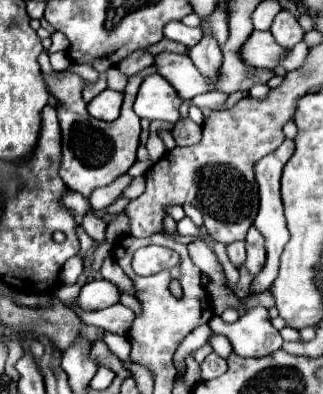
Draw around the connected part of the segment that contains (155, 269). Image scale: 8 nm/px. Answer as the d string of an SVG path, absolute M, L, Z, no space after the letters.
M156 245L140 248L132 260L132 268L140 276L152 276L178 264L180 264L180 256L174 250Z

